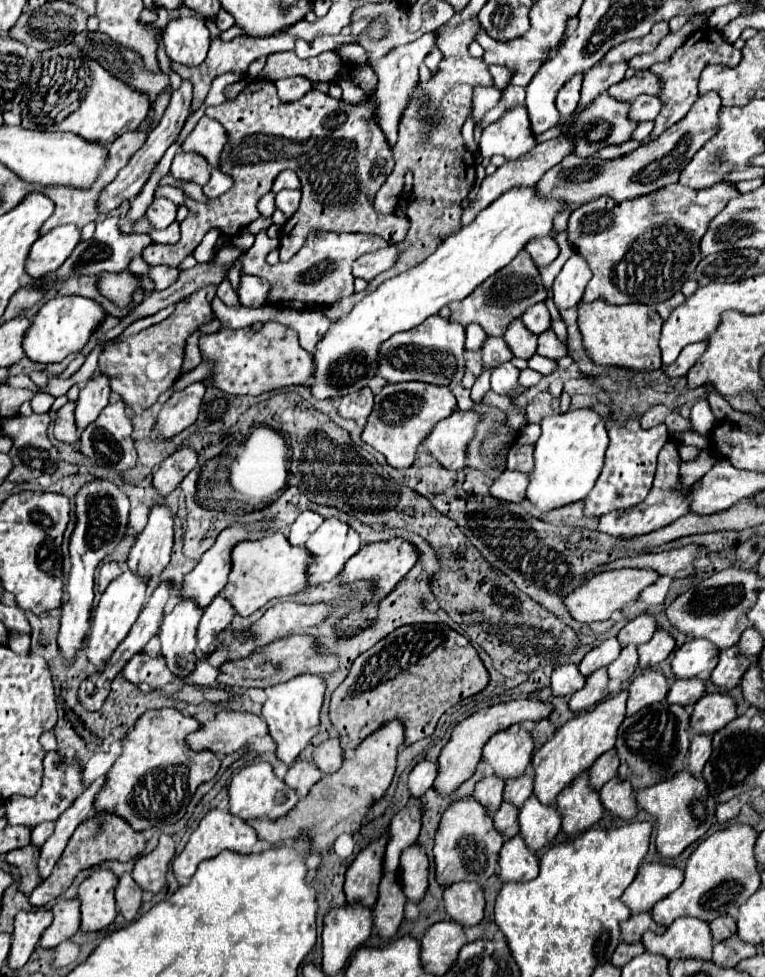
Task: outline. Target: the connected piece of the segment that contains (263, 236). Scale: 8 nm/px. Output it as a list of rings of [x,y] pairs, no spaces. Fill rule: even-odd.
[[[266,230],[256,236],[255,243],[242,256],[240,274],[262,276],[272,284],[272,304],[284,306],[300,306],[300,308],[322,308],[330,306],[334,300],[354,294],[354,278],[350,274],[350,266],[354,258],[390,246],[384,238],[370,234],[334,234],[334,232],[310,232],[306,244],[292,256],[292,260],[284,264],[266,264],[267,254],[279,247],[279,239],[270,238]]]

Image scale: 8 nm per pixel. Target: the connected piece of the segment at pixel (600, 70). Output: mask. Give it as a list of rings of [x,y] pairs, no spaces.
[[[594,64],[592,68],[584,70],[584,86],[582,86],[582,100],[580,106],[586,106],[586,102],[592,102],[594,96],[608,90],[610,84],[616,84],[624,78],[628,64]]]

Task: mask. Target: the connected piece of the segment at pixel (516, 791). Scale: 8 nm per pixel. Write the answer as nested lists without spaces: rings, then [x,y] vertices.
[[[526,772],[518,778],[506,780],[506,788],[504,788],[504,800],[514,802],[518,808],[524,804],[524,800],[532,794],[534,790],[534,774]]]

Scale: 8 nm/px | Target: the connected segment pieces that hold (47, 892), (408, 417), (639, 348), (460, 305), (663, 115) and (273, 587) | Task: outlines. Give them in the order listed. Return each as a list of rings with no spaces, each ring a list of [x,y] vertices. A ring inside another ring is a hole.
[[[90,818],[78,826],[78,830],[74,832],[74,836],[70,838],[66,850],[62,852],[60,860],[56,862],[52,874],[34,888],[34,892],[30,894],[30,906],[32,908],[40,908],[46,906],[50,900],[58,898],[78,876],[80,870],[98,866],[100,862],[106,860],[118,860],[118,862],[128,862],[132,858],[136,858],[142,850],[144,850],[146,842],[144,842],[144,834],[134,834],[134,830],[130,830],[130,826],[126,826],[126,822],[122,822],[122,818],[98,818],[98,834],[94,834],[94,822],[90,822]]]
[[[402,382],[386,384],[378,394],[374,394],[374,408],[362,432],[362,440],[374,450],[384,454],[392,468],[410,468],[416,456],[416,448],[422,438],[456,408],[456,398],[446,386],[426,386],[422,382]]]
[[[582,302],[578,306],[578,328],[586,356],[598,366],[626,368],[632,372],[654,372],[662,366],[658,338],[662,330],[662,318],[654,306],[646,304],[624,304],[610,306],[606,302]]]
[[[522,250],[514,258],[514,262],[510,262],[510,266],[506,266],[506,270],[500,270],[498,274],[486,278],[486,282],[482,282],[482,286],[478,286],[478,290],[474,290],[474,294],[470,294],[470,298],[450,304],[450,310],[452,310],[450,320],[458,322],[462,326],[476,322],[484,328],[484,332],[488,336],[504,336],[508,324],[512,320],[520,318],[522,310],[526,310],[532,304],[544,302],[544,300],[546,300],[546,290],[544,290],[540,272],[538,272],[536,264],[532,262],[532,258],[526,254],[526,250]]]
[[[702,26],[698,28],[676,52],[668,62],[662,64],[654,64],[648,70],[652,74],[656,74],[662,82],[662,88],[658,92],[658,98],[662,102],[662,110],[654,120],[654,130],[648,136],[648,140],[658,138],[670,124],[676,124],[678,120],[684,118],[684,114],[692,108],[692,104],[698,98],[698,78],[700,72],[710,66],[710,64],[724,64],[724,66],[736,66],[740,62],[740,50],[736,50],[732,44],[726,44],[722,34],[718,30],[712,30],[710,26]]]
[[[280,532],[266,534],[258,540],[242,540],[230,554],[232,570],[222,596],[234,606],[236,614],[250,616],[274,598],[290,596],[306,588],[306,550],[290,546]]]

